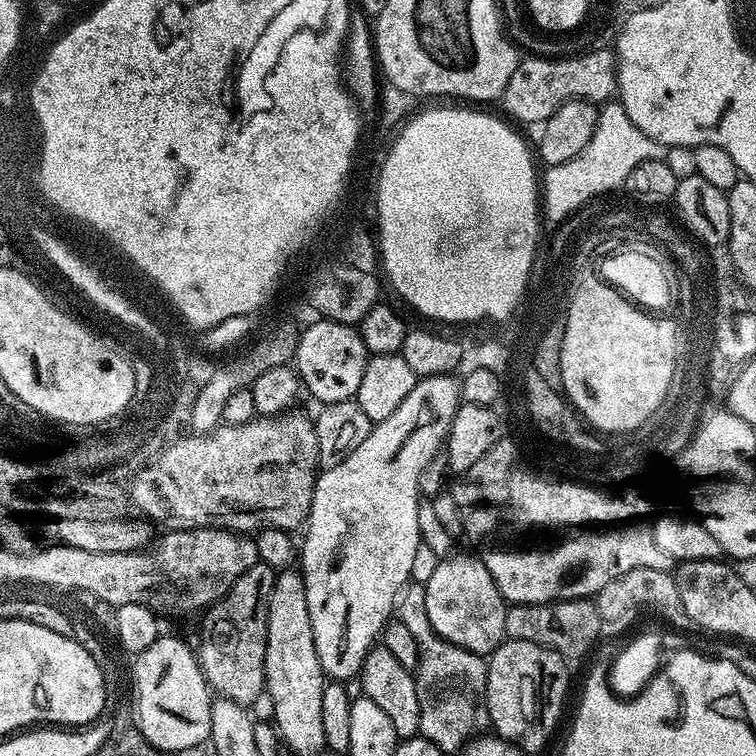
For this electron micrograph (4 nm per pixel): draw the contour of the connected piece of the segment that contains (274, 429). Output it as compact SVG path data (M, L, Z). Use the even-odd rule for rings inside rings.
M285 414L275 418L257 418L246 422L242 426L230 426L221 423L207 434L196 434L191 437L193 440L177 438L171 443L171 451L167 452L155 465L148 468L147 472L138 472L139 484L136 484L136 494L132 500L145 512L149 521L157 525L165 524L163 527L168 530L179 530L182 528L227 528L230 532L241 534L256 534L266 528L277 528L283 532L291 533L292 528L303 529L305 527L310 506L314 498L314 486L320 459L318 458L318 438L316 437L315 423L307 415L301 414L298 418L293 418L291 414Z

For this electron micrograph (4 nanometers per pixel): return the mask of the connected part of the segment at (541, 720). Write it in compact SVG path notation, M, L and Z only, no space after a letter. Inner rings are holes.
M505 639L504 643L491 653L487 661L488 685L485 694L491 727L499 739L509 740L525 754L543 750L544 743L551 738L552 731L560 720L560 711L564 708L564 695L568 692L568 668L564 664L567 664L565 657L559 656L554 650L525 640Z

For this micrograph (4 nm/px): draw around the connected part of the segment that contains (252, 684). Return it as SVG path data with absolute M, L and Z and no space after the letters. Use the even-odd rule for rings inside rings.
M257 562L253 568L246 570L238 582L234 582L232 589L221 600L216 601L211 608L203 613L204 625L200 628L200 648L198 659L200 669L204 671L209 689L217 697L251 706L254 698L265 691L264 663L266 662L266 638L268 637L268 599L270 590L274 590L276 572L270 566Z

